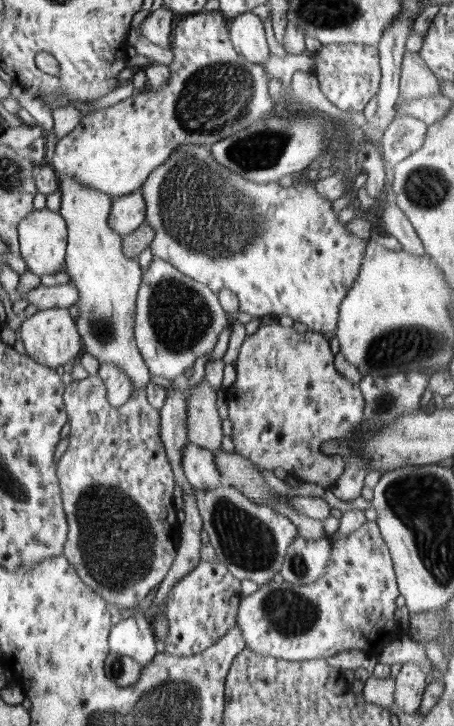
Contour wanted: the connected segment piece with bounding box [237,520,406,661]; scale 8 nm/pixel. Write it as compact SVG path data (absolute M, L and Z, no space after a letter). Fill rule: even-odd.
M366 520L360 527L356 527L356 530L343 536L343 538L338 538L338 534L334 535L334 540L331 542L330 559L328 559L329 566L328 571L318 577L316 583L299 584L294 585L292 583L283 581L282 584L270 583L259 587L256 592L252 594L241 597L239 602L239 610L237 617L237 625L242 631L242 637L245 640L245 646L252 649L255 653L259 655L272 656L274 659L284 659L289 661L301 661L301 660L312 660L312 659L327 659L328 657L334 656L342 651L360 651L363 653L379 653L383 645L386 645L389 641L396 640L404 635L406 632L404 628L400 627L395 620L395 600L400 594L397 585L397 579L394 572L394 564L392 558L389 554L389 549L387 548L386 542L381 536L381 532L377 522L370 522Z

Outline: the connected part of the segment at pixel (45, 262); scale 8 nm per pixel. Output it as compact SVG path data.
M47 207L33 209L18 225L18 240L20 256L26 262L27 272L41 278L44 274L54 276L61 271L67 249L67 224L61 213Z

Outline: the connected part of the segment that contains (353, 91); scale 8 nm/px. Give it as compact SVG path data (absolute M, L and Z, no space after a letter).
M358 42L322 44L320 51L314 54L316 64L313 73L326 98L340 110L364 112L366 104L377 95L382 78L377 46Z

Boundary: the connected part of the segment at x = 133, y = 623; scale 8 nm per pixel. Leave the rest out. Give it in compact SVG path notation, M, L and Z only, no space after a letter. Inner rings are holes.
M136 613L112 625L108 642L113 654L129 656L142 667L149 665L158 654L155 641L158 630L145 616Z

